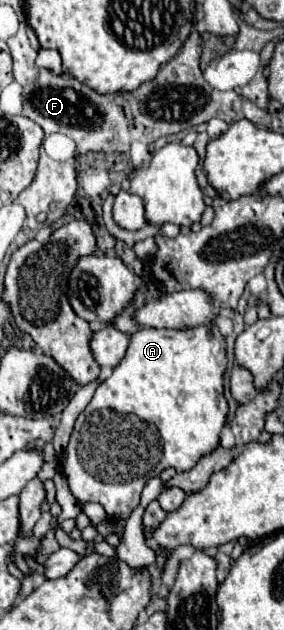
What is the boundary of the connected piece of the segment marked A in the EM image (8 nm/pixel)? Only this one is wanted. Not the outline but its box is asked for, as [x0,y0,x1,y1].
[60,322,228,520]

